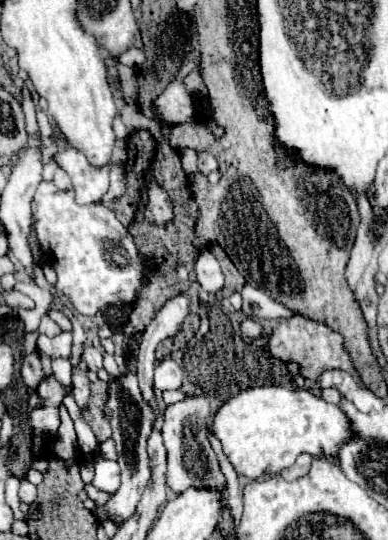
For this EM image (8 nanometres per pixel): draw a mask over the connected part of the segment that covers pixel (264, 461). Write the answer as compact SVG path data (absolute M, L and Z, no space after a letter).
M249 387L239 395L225 401L213 417L213 435L221 441L223 453L229 463L235 467L237 475L247 479L257 479L265 473L279 473L295 463L295 457L309 453L313 457L337 455L337 449L349 439L349 421L345 413L331 403L325 403L321 397L315 397L307 389L291 391L287 387Z

